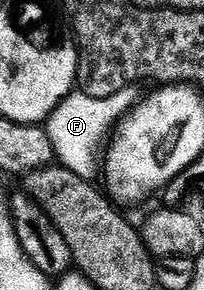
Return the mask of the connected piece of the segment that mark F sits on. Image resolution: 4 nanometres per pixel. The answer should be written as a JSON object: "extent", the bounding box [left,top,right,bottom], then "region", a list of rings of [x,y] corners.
{"extent":[44,86,140,180],"region":[[[137,86],[125,87],[120,89],[120,93],[103,99],[88,97],[81,93],[67,95],[44,123],[54,146],[57,162],[84,180],[97,180],[98,154],[102,151],[102,142],[110,130],[111,132],[115,130],[114,122],[124,120],[138,106],[140,102],[138,91]]]}

